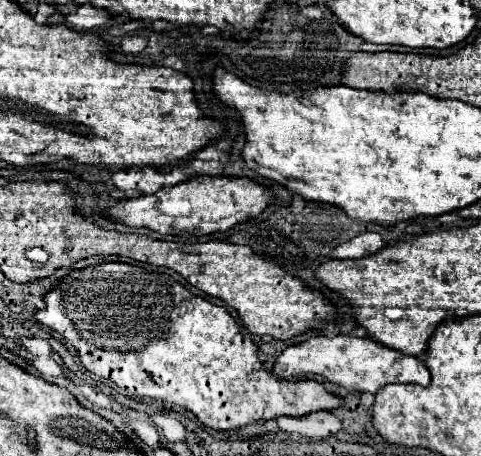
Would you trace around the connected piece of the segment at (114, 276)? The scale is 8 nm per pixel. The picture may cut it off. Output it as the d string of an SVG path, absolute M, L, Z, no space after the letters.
M100 263L96 267L88 267L88 269L74 269L70 271L66 277L62 277L46 295L44 295L44 307L42 309L36 309L34 311L34 319L48 325L50 329L54 329L56 333L60 333L76 351L78 351L78 357L82 361L82 365L98 375L98 377L104 377L104 379L110 379L112 383L116 383L120 387L120 391L124 391L122 395L128 395L128 397L148 397L148 399L158 399L158 401L164 401L164 403L170 403L170 405L180 405L188 411L192 411L206 427L210 429L240 429L248 423L254 423L254 421L264 421L264 419L278 419L282 415L290 415L290 417L300 417L300 415L308 415L308 413L314 413L314 411L330 411L330 409L336 409L342 405L342 401L328 393L318 381L314 379L300 379L300 381L290 381L290 379L280 379L280 377L274 377L274 373L268 373L260 359L256 357L256 345L252 343L250 335L244 335L240 331L240 327L236 325L234 317L220 305L212 305L208 303L206 299L190 293L188 289L184 289L176 279L172 279L170 275L166 273L160 273L160 271L150 271L150 269L144 269L140 265L130 265L130 263Z

